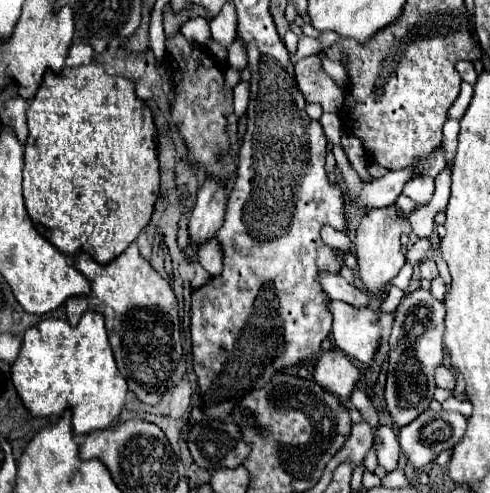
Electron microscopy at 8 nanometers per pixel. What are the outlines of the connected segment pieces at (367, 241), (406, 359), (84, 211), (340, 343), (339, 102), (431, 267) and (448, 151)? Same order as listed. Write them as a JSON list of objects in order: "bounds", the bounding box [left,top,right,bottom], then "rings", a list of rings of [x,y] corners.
[{"bounds":[353,206,411,292],"rings":[[[395,206],[373,208],[361,218],[353,244],[357,248],[355,252],[359,262],[359,280],[369,292],[377,292],[379,288],[383,288],[403,268],[405,254],[401,252],[401,244],[399,244],[401,234],[411,234],[411,224],[407,218],[397,214]]]},{"bounds":[385,290,447,426],"rings":[[[413,290],[405,294],[395,310],[393,330],[389,334],[389,372],[385,386],[385,400],[389,414],[397,426],[413,422],[421,412],[425,412],[433,400],[435,368],[443,364],[447,354],[443,344],[445,332],[445,304],[437,300],[429,290]]]},{"bounds":[23,64,159,264],"rings":[[[89,64],[87,68],[75,68],[75,82],[73,86],[59,86],[61,82],[61,74],[53,74],[47,72],[43,76],[43,82],[33,98],[33,104],[27,110],[27,124],[29,124],[29,138],[25,144],[24,151],[24,167],[23,167],[23,197],[25,208],[29,212],[29,218],[33,222],[33,226],[37,228],[37,232],[41,232],[41,236],[45,236],[57,250],[61,250],[65,256],[75,256],[79,252],[87,252],[93,260],[107,264],[113,258],[117,258],[131,242],[135,242],[137,234],[147,226],[147,222],[151,220],[153,214],[153,204],[157,200],[159,194],[159,162],[157,162],[157,148],[155,148],[155,124],[153,124],[153,116],[151,110],[147,108],[147,104],[143,100],[139,100],[135,96],[135,84],[123,76],[107,76],[103,66],[99,64]]]},{"bounds":[331,302,381,368],"rings":[[[331,302],[333,342],[343,354],[373,368],[381,344],[379,312],[371,308],[353,308],[345,302]]]},{"bounds":[295,54,345,112],"rings":[[[317,54],[301,58],[295,64],[295,80],[307,102],[317,102],[325,112],[339,112],[345,100],[345,90],[325,74]]]},{"bounds":[419,256,439,280],"rings":[[[427,256],[427,258],[419,264],[419,268],[421,268],[421,276],[427,278],[427,280],[433,280],[433,278],[439,276],[439,272],[437,272],[437,264],[435,264],[435,260],[433,260],[431,256]]]},{"bounds":[441,120,459,164],"rings":[[[447,120],[443,128],[443,144],[441,144],[441,148],[445,150],[447,164],[453,162],[457,150],[457,132],[459,132],[459,120]]]}]

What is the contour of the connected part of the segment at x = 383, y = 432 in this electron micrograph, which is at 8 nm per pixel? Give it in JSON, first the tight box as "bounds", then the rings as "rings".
{"bounds":[375,426,401,472],"rings":[[[379,426],[375,444],[377,444],[379,466],[383,466],[387,472],[393,472],[397,468],[397,460],[399,460],[399,452],[401,452],[395,432],[389,426]]]}

